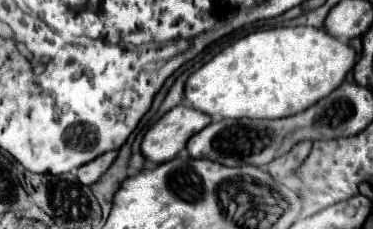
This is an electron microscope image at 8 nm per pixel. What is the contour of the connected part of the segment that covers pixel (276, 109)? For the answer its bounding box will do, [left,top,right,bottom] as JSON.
[186,26,356,118]

